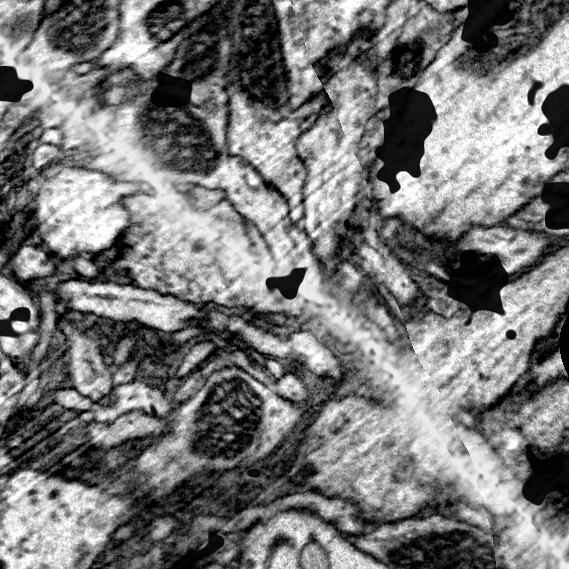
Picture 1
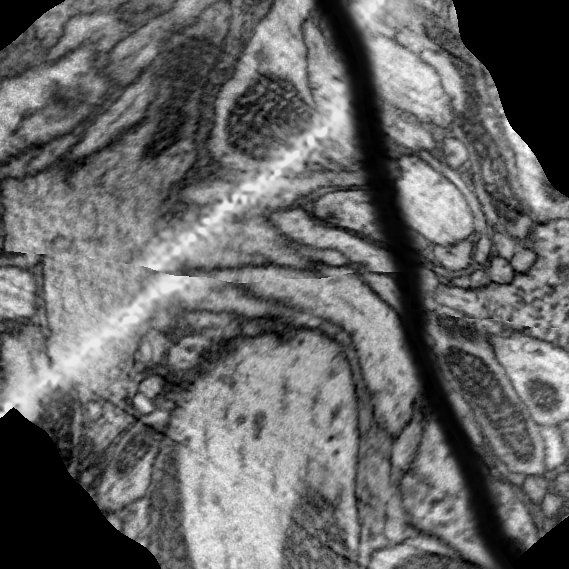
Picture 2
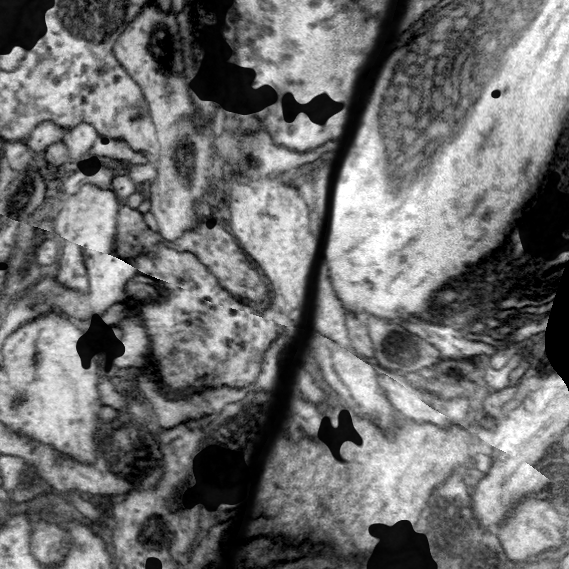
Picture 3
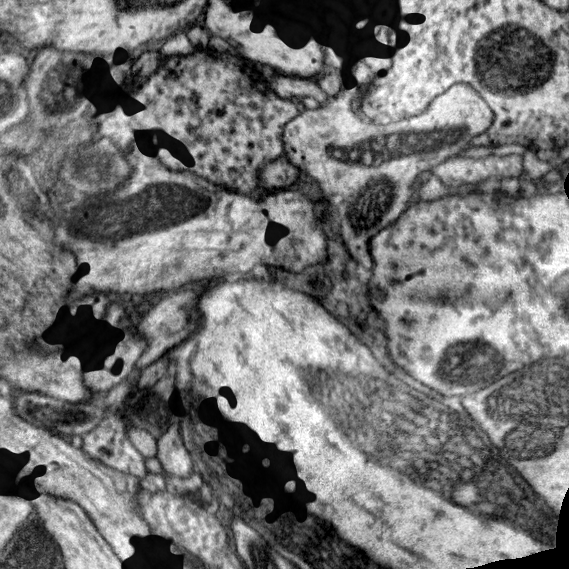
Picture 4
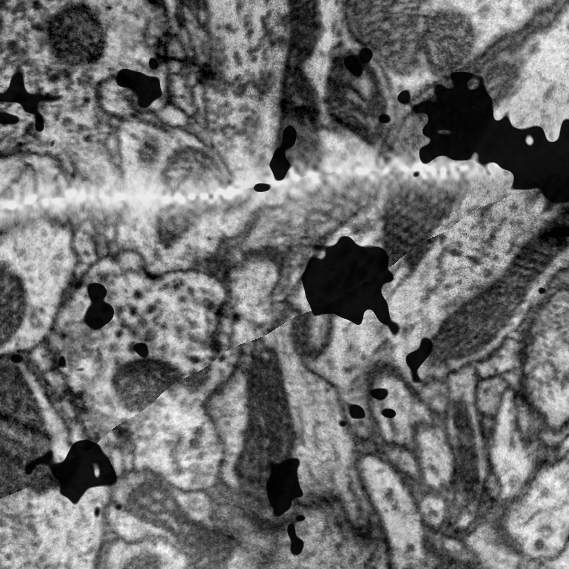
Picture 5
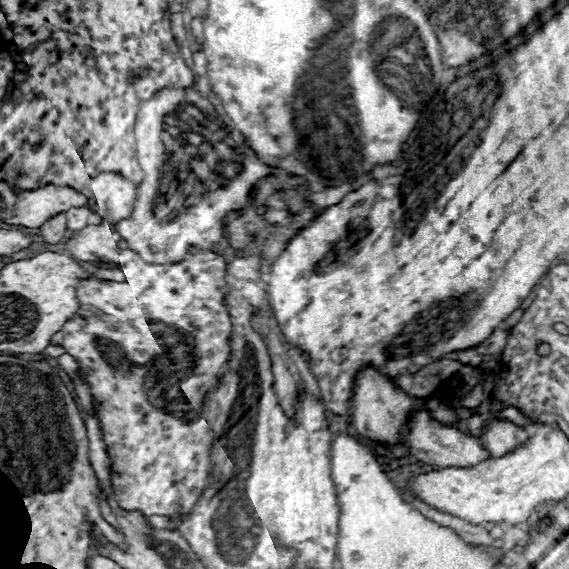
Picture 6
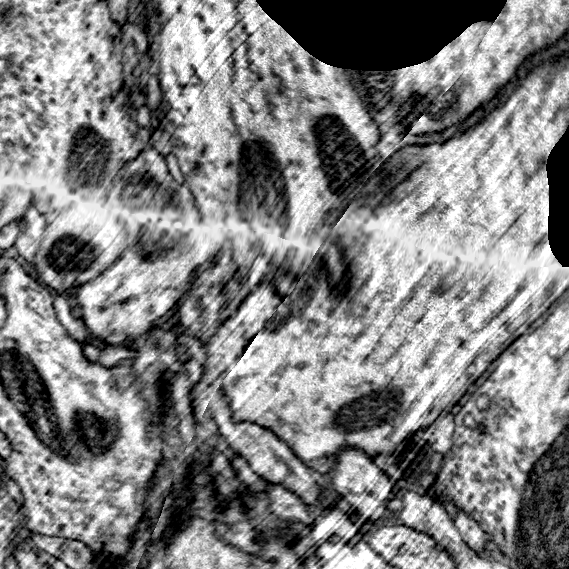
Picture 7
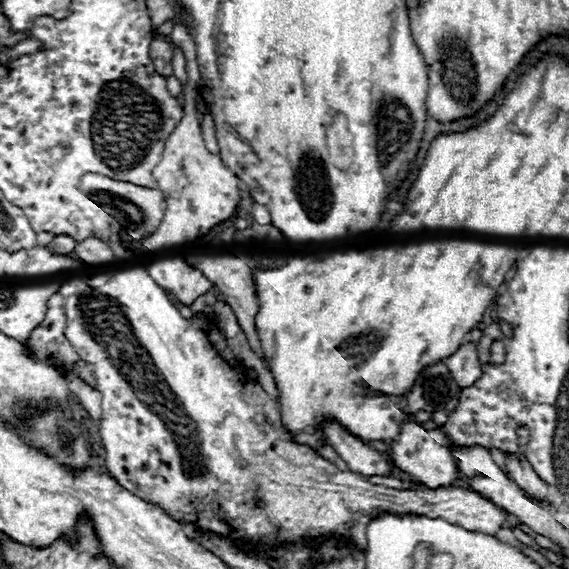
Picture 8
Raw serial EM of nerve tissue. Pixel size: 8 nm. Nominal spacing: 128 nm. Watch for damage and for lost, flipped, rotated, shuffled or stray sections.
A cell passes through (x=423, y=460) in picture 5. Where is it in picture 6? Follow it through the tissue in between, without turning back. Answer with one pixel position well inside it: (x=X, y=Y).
(x=444, y=447)

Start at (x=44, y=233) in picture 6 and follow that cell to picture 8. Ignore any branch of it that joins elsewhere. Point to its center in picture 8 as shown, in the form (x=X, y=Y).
(x=65, y=245)

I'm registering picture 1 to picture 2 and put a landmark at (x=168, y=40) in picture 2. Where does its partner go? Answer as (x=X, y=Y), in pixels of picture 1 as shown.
(x=224, y=564)

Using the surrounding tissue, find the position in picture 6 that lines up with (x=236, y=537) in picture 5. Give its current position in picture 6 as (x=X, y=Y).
(x=213, y=564)

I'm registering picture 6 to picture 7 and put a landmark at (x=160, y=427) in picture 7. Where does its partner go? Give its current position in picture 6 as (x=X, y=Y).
(x=234, y=349)

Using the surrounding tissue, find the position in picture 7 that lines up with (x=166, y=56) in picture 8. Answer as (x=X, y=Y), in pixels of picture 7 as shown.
(x=134, y=100)

